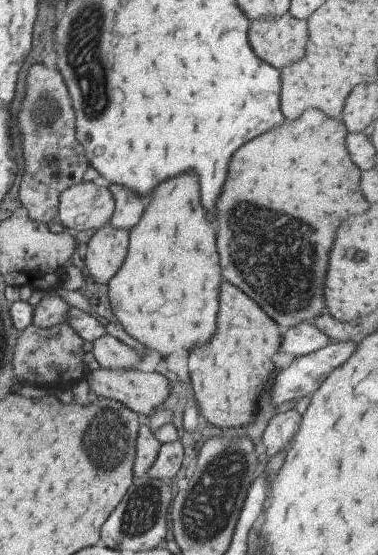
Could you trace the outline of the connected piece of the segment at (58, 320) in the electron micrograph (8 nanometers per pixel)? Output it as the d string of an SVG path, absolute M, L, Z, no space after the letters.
M43 290L42 297L33 307L31 317L33 326L46 330L67 323L67 314L72 307L68 306L54 290Z

